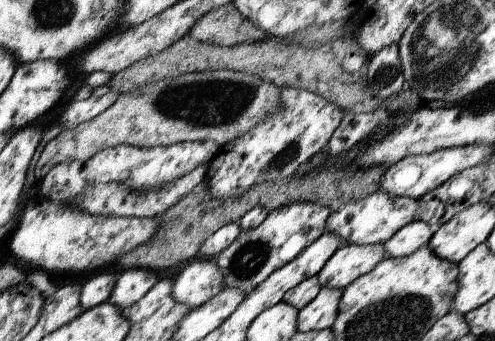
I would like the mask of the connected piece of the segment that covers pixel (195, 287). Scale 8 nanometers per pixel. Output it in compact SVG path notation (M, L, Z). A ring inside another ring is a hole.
M192 259L173 282L172 298L190 309L206 304L226 287L223 271L211 259Z

